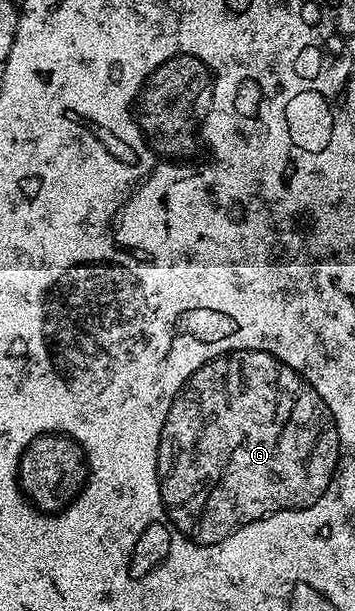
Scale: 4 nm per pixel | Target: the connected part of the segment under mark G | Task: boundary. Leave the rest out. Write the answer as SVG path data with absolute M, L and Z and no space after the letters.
M223 348L223 352L215 352L215 356L207 356L207 360L199 360L199 364L195 364L195 368L191 368L191 372L187 372L187 376L183 376L183 384L179 384L179 388L175 388L175 393L169 399L171 404L167 404L167 412L163 412L163 424L159 424L159 433L157 433L155 439L155 492L159 492L159 508L163 512L163 521L171 528L171 532L175 532L175 536L179 536L179 540L192 540L194 544L201 546L216 544L225 538L229 538L229 534L233 534L241 526L245 526L254 520L271 516L275 512L288 512L294 508L313 506L313 502L317 502L317 498L321 498L321 494L325 494L325 490L331 485L331 480L335 476L335 469L339 466L339 431L335 425L333 414L329 410L329 406L325 406L325 398L321 398L321 394L317 394L317 390L313 390L311 383L293 365L287 364L287 360L283 360L283 356L278 356L276 352L270 352L268 348Z

